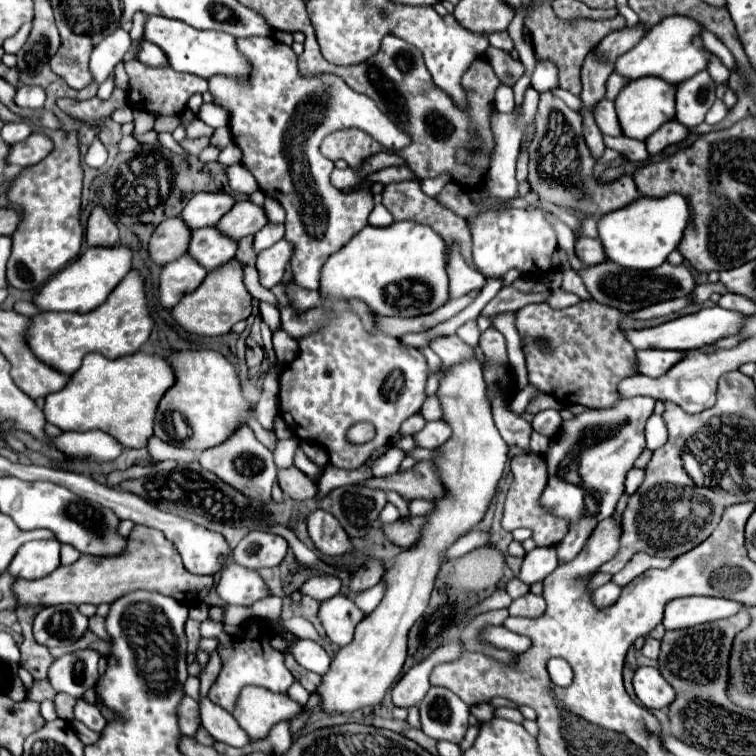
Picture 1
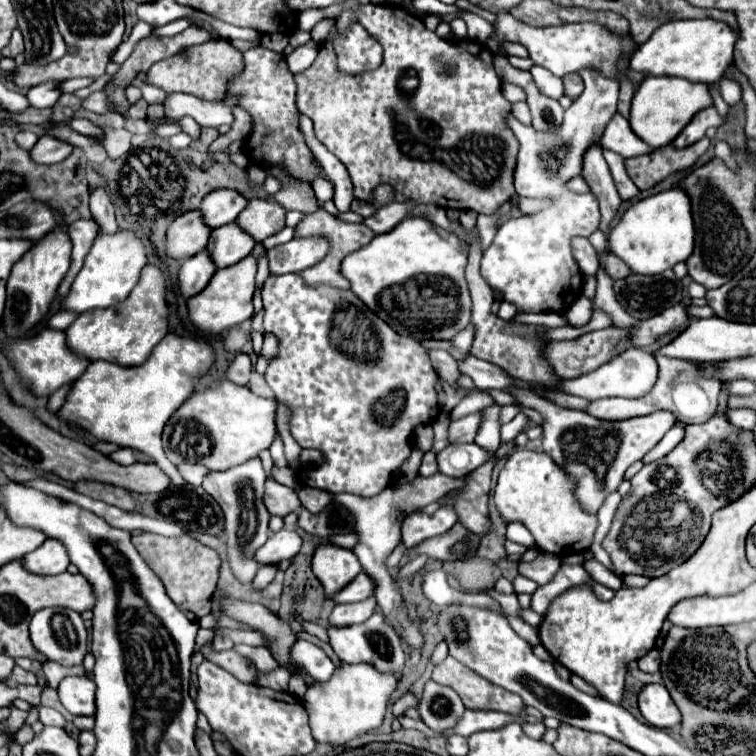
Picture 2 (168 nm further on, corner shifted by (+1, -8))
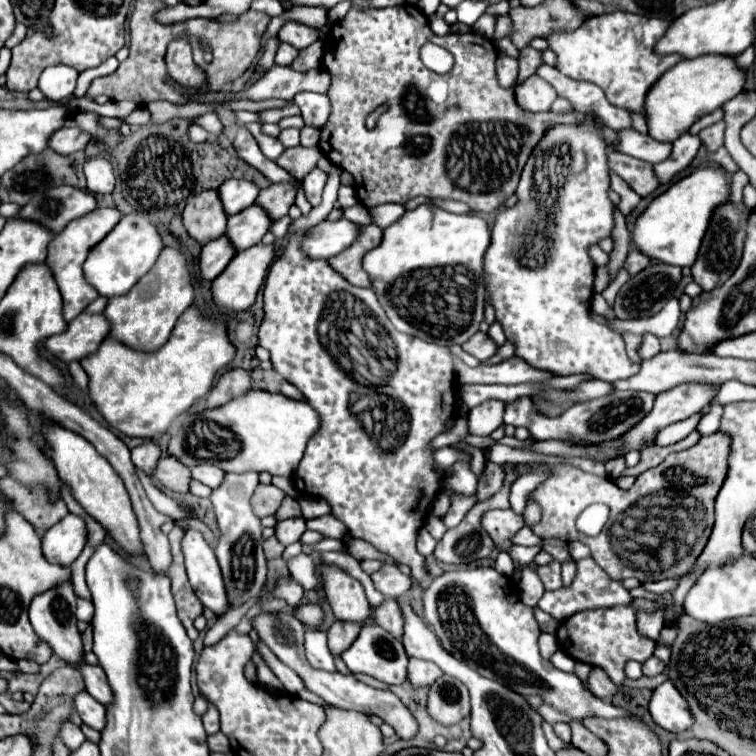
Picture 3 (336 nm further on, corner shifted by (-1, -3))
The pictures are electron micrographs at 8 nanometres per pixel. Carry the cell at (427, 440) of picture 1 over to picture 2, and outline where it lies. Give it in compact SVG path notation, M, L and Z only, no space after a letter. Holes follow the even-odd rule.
M481 413L465 415L449 425L449 441L451 443L473 443L481 425Z

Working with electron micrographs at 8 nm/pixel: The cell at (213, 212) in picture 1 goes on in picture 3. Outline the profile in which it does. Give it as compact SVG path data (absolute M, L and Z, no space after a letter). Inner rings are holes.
M231 178L231 180L225 180L217 188L217 192L219 192L219 200L221 200L225 212L237 214L237 212L249 208L255 202L255 198L259 194L259 188L253 182Z

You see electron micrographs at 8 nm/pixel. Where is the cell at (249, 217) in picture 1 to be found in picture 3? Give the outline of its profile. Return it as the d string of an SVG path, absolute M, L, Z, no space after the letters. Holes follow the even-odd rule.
M271 184L269 188L261 190L255 204L267 212L271 222L287 216L289 208L295 202L295 188L289 184Z

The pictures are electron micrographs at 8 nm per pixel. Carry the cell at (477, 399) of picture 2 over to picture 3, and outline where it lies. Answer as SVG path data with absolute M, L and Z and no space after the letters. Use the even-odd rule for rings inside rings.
M613 392L605 398L597 398L593 402L585 404L573 404L569 410L565 410L559 418L547 418L541 412L535 410L533 402L529 396L521 396L513 402L505 402L505 422L511 426L525 426L533 438L545 440L545 438L555 438L555 440L579 440L579 442L589 442L589 444L601 444L607 440L613 440L621 434L625 434L629 428L633 428L645 414L653 408L655 394L649 392Z

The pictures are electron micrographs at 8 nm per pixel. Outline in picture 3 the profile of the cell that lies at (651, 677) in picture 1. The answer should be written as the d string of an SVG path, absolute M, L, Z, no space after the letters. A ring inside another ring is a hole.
M669 680L653 690L649 712L655 724L675 734L681 734L693 726L693 716L689 712L685 698L677 692L677 688Z

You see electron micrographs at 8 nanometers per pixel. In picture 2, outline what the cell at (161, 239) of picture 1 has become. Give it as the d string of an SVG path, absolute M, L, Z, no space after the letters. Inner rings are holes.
M199 209L179 215L167 231L167 255L173 259L193 257L207 247L211 227L203 223Z

